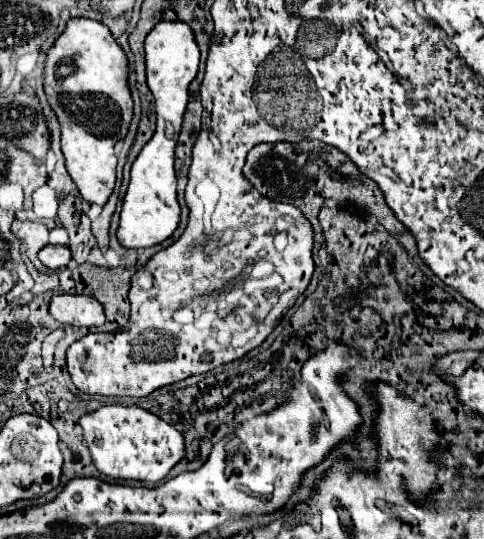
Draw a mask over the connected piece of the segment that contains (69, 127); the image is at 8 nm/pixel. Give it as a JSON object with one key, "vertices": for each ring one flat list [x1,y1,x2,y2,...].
{"vertices":[[71,18,45,56,43,88,61,126,65,166,89,204,103,206,115,186,115,144,125,138,133,114,127,78,127,58,121,46,97,20]]}

